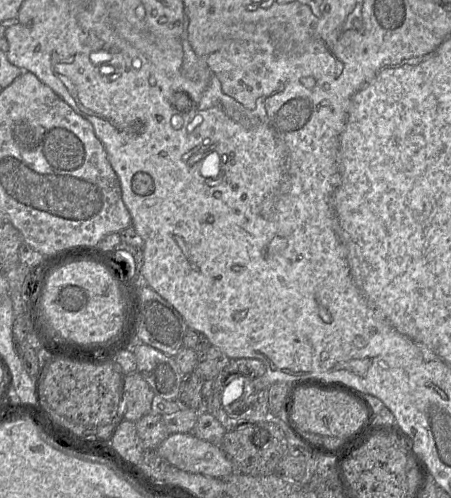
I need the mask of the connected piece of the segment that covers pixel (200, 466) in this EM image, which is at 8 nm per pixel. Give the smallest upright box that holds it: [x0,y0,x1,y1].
[156,433,234,478]

